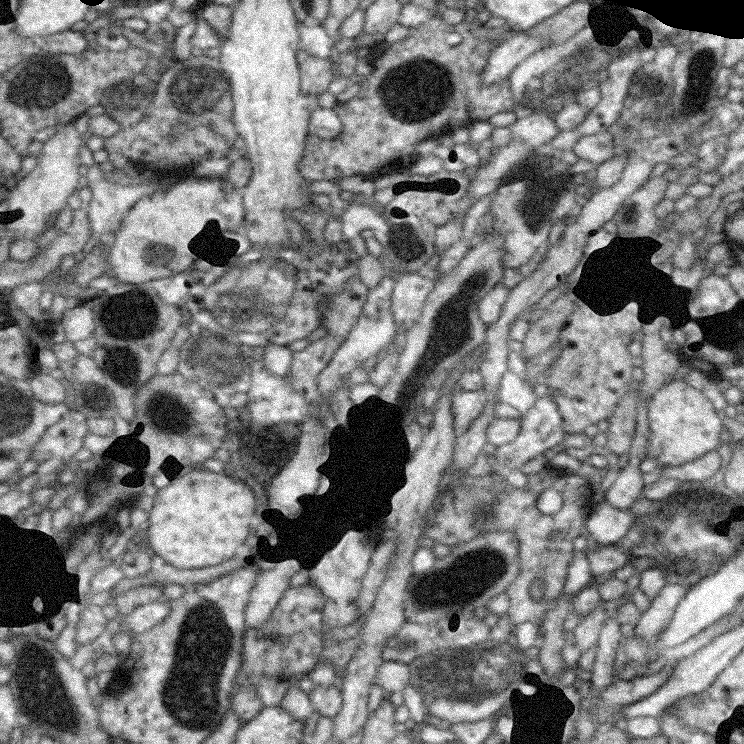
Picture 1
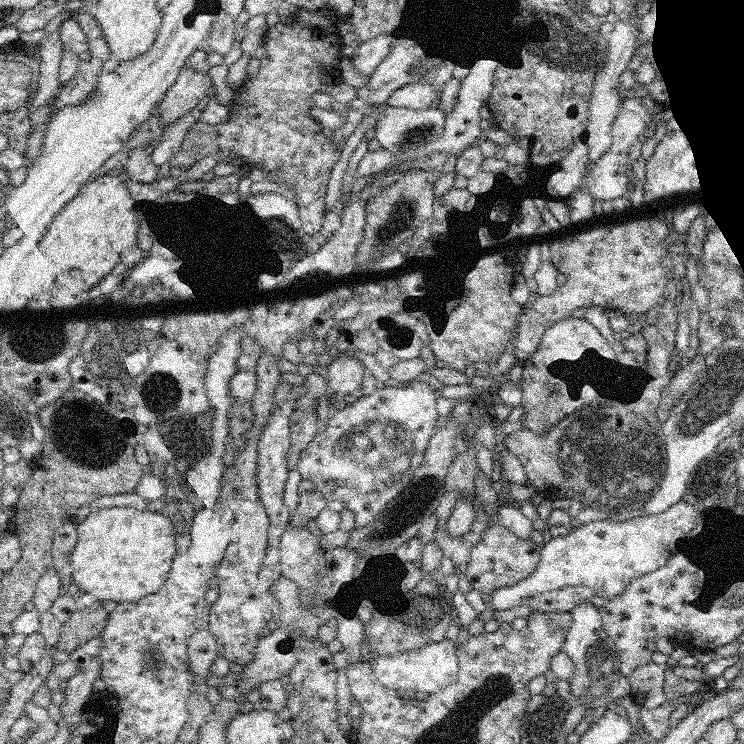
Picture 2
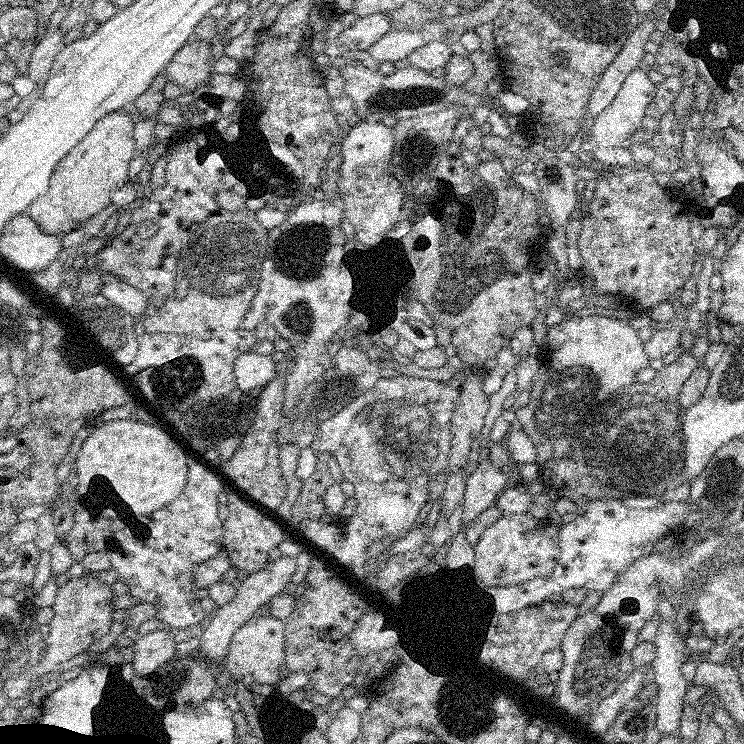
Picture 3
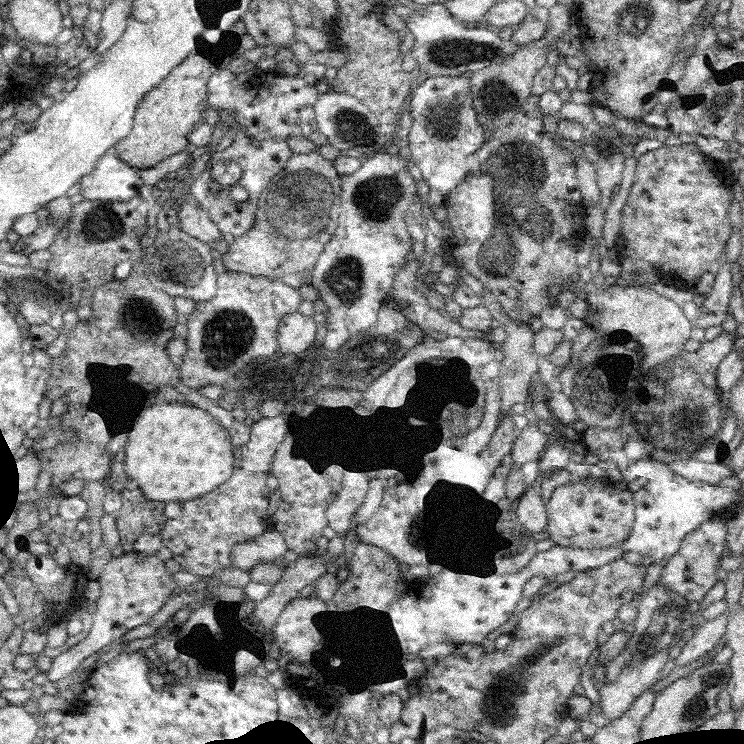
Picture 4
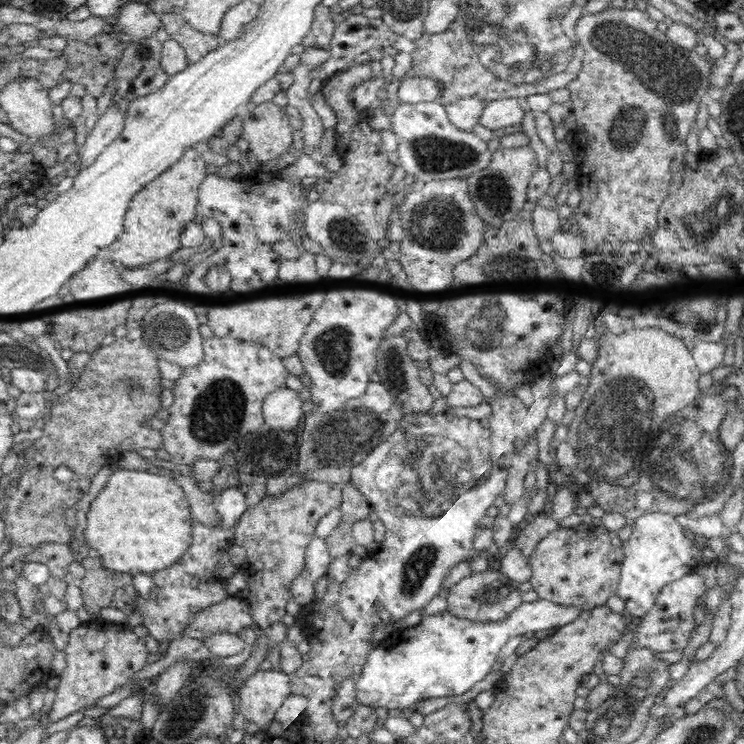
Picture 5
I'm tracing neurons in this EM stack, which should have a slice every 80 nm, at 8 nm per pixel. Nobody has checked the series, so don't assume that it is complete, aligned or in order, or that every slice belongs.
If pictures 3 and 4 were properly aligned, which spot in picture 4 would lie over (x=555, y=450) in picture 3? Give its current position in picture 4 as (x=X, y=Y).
(x=599, y=414)

